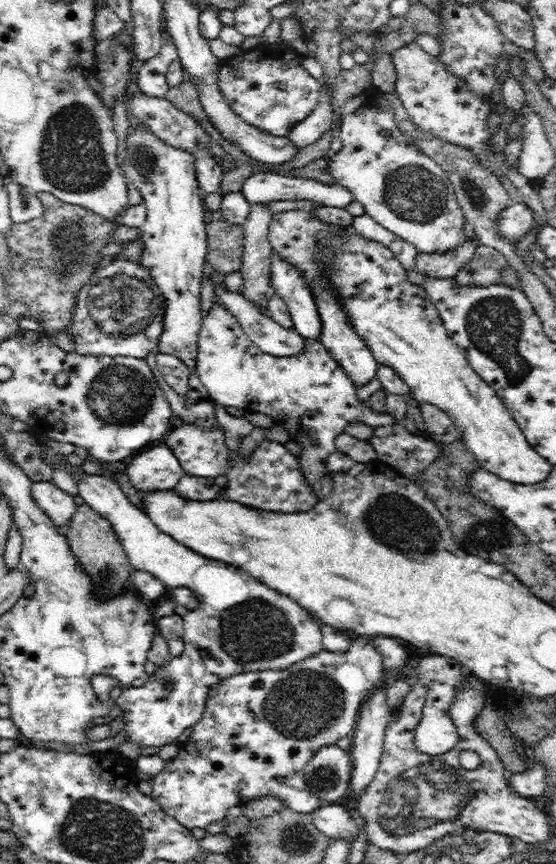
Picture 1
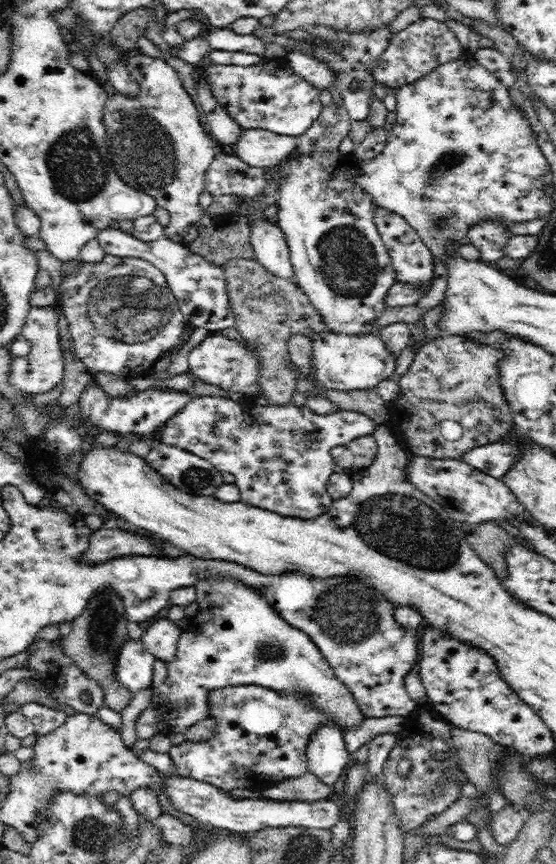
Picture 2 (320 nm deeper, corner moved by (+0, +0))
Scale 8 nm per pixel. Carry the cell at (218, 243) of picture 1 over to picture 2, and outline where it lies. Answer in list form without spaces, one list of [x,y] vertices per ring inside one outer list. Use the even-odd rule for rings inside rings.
[[[240,213],[223,214],[213,218],[210,227],[201,227],[199,235],[189,244],[189,249],[203,256],[208,262],[222,267],[233,258],[254,259],[254,249],[250,242],[251,226],[248,217]]]

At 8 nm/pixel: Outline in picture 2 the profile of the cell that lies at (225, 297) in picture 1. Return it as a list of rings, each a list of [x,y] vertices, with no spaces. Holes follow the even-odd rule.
[[[116,225],[100,231],[97,239],[105,254],[143,258],[160,269],[176,297],[180,312],[183,312],[188,326],[205,328],[211,332],[235,326],[236,319],[230,308],[224,265],[216,266],[203,256],[192,252],[189,247],[172,242],[168,238],[160,238],[152,242],[138,240],[133,234],[122,231]]]

